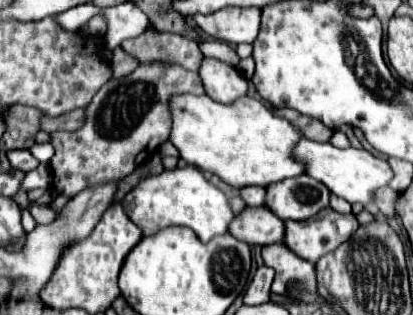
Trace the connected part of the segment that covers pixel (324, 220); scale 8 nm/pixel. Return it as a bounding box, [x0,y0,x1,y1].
[284,207,358,263]

